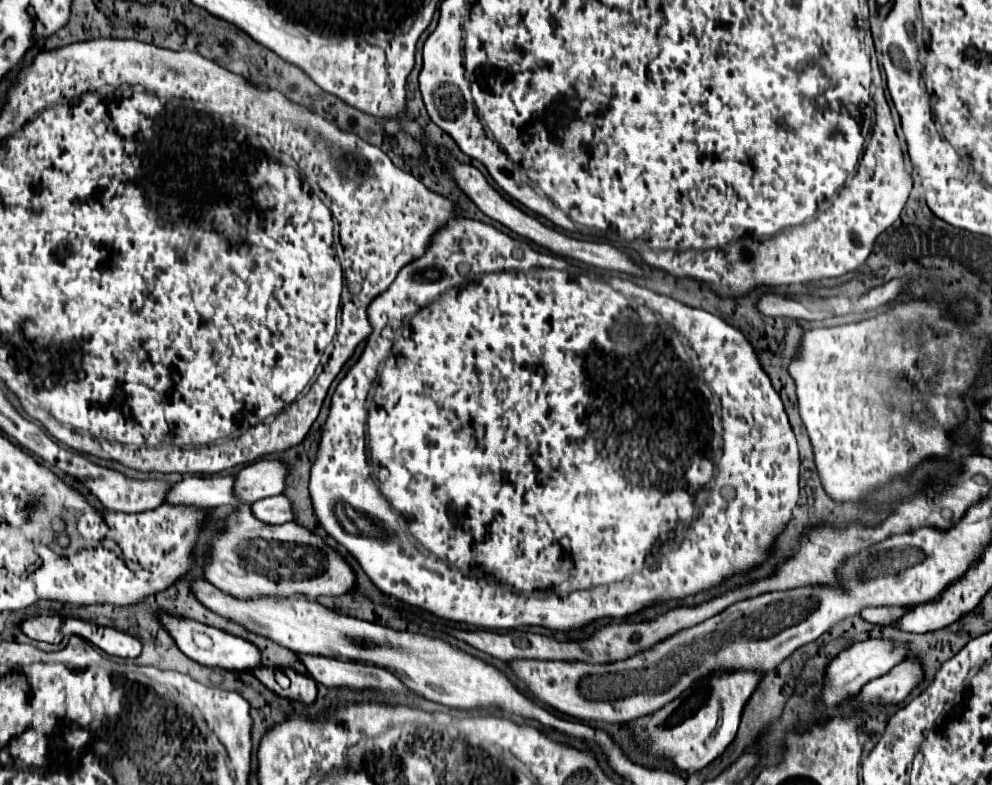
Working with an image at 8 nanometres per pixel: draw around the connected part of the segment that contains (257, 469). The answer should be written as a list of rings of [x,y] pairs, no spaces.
[[[259,460],[237,474],[235,490],[241,500],[253,504],[255,500],[283,494],[287,478],[289,466],[283,460]]]

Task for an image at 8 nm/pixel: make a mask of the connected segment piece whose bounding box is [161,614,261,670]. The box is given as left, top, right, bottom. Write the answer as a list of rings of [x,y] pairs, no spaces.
[[[161,614],[161,622],[169,630],[169,634],[175,638],[181,652],[203,666],[219,666],[225,670],[253,670],[253,668],[261,666],[261,650],[245,638],[233,636],[233,634],[213,628],[213,626],[199,624],[195,620],[185,620],[185,618],[169,616],[169,614]]]

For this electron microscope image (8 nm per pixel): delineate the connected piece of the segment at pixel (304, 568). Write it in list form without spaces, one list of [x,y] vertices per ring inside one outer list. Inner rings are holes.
[[[247,506],[237,508],[227,520],[227,530],[213,540],[205,578],[237,598],[275,596],[289,600],[295,596],[307,596],[309,600],[315,600],[319,596],[353,594],[353,588],[357,586],[351,564],[341,552],[327,546],[319,534],[301,528],[295,520],[279,526],[265,524],[257,520]]]

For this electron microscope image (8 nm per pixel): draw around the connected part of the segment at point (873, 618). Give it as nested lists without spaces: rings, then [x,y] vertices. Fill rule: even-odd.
[[[865,608],[861,612],[861,618],[871,624],[889,624],[895,618],[899,618],[907,608]]]

